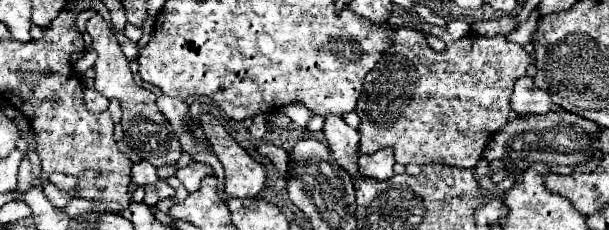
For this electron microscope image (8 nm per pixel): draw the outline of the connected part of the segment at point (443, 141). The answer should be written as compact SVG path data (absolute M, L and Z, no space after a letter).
M400 27L396 29L396 41L392 45L392 49L388 49L388 53L376 63L376 69L372 73L368 73L368 77L364 79L364 87L362 87L362 95L360 95L360 101L358 101L358 107L356 107L356 113L360 117L360 145L358 145L358 155L368 155L368 153L374 153L378 149L384 149L384 147L392 147L394 149L394 159L396 163L400 165L408 165L408 163L416 163L416 165L428 165L428 163L442 163L442 165L448 165L448 167L474 167L480 159L482 159L482 151L490 139L490 135L494 135L496 131L500 131L506 123L508 123L508 115L512 113L512 107L510 107L510 99L512 99L512 91L514 91L514 83L526 75L526 69L530 65L530 55L524 51L522 45L518 43L512 43L508 41L504 35L494 35L494 37L482 37L482 35L468 35L468 37L462 37L454 43L448 43L446 45L446 51L438 53L434 51L426 37L420 35L418 31L414 29L408 29L408 27Z

